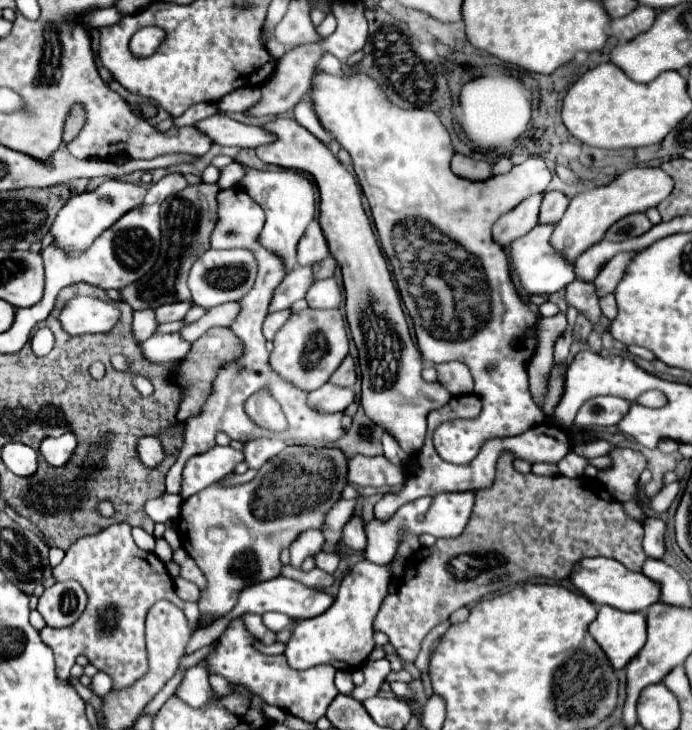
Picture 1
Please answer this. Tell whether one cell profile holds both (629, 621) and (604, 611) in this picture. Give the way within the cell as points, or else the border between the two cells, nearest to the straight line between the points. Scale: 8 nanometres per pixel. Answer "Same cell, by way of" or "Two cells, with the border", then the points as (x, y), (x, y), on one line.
Same cell, by way of (613, 628)

